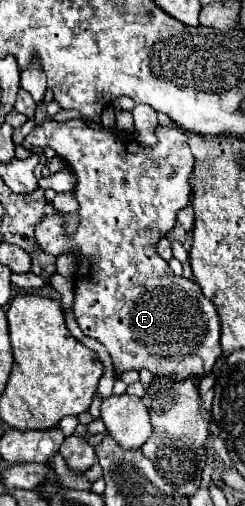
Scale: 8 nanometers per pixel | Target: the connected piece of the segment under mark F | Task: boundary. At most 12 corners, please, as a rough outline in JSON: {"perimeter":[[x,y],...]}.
{"perimeter":[[44,120],[78,178],[74,316],[114,376],[212,372],[220,318],[156,242],[190,204],[184,130],[156,146]]}

